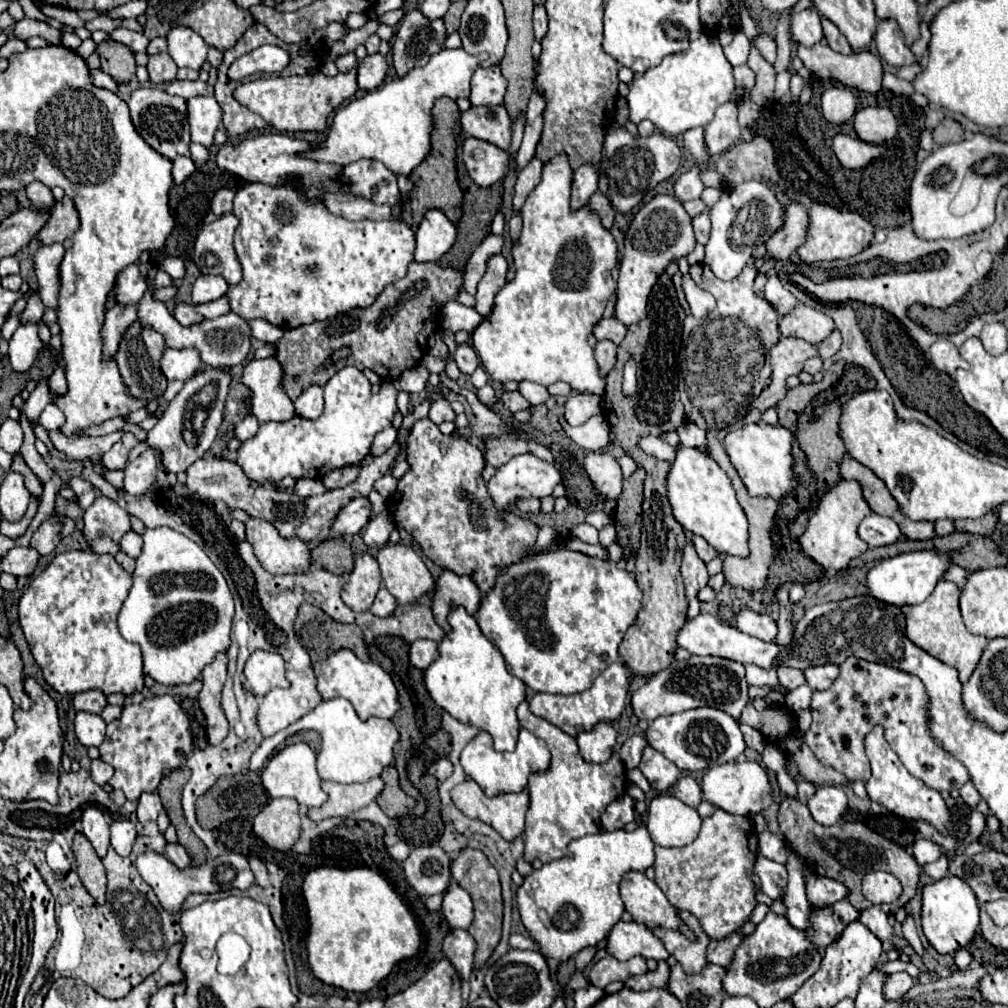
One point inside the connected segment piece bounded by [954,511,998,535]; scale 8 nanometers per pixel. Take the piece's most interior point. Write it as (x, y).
(985, 525)

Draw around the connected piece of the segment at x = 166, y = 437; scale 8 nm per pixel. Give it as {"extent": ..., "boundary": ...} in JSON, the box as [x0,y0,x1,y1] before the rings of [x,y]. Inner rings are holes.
{"extent":[146,367,232,473],"boundary":[[[220,367],[220,369],[204,369],[200,375],[192,377],[190,381],[184,383],[184,387],[180,389],[180,393],[170,401],[164,417],[148,431],[146,435],[146,443],[154,449],[158,449],[162,453],[162,461],[164,461],[164,467],[178,473],[178,471],[186,471],[194,461],[202,459],[204,453],[210,449],[210,445],[214,443],[216,435],[218,435],[218,429],[222,425],[222,411],[224,411],[224,401],[228,397],[228,387],[230,387],[230,381],[232,381],[232,373],[230,369],[226,367]],[[216,381],[218,383],[218,389],[216,389],[216,401],[214,401],[214,407],[206,411],[206,421],[200,429],[194,429],[188,419],[186,419],[186,411],[188,411],[188,403],[192,401],[192,397],[208,383]]]}

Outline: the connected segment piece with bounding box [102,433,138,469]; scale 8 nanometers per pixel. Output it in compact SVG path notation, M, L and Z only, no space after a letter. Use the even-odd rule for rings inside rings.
M124 433L120 437L120 441L116 441L108 453L104 453L104 457L102 457L104 467L108 467L108 469L124 469L126 459L128 459L128 453L130 453L130 449L136 443L138 443L138 437L136 435Z

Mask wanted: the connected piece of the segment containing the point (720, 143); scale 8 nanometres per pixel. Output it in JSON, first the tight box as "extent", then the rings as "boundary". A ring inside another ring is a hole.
{"extent":[706,103,740,155],"boundary":[[[724,103],[716,109],[714,119],[706,125],[706,147],[710,155],[720,155],[740,141],[738,103]]]}

